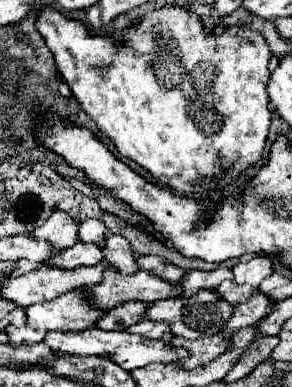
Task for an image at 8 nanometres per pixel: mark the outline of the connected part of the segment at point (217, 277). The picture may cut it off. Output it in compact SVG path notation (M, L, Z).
M218 268L212 272L202 272L202 270L186 272L184 280L180 280L180 296L192 296L198 290L212 290L230 276L232 276L230 268Z

